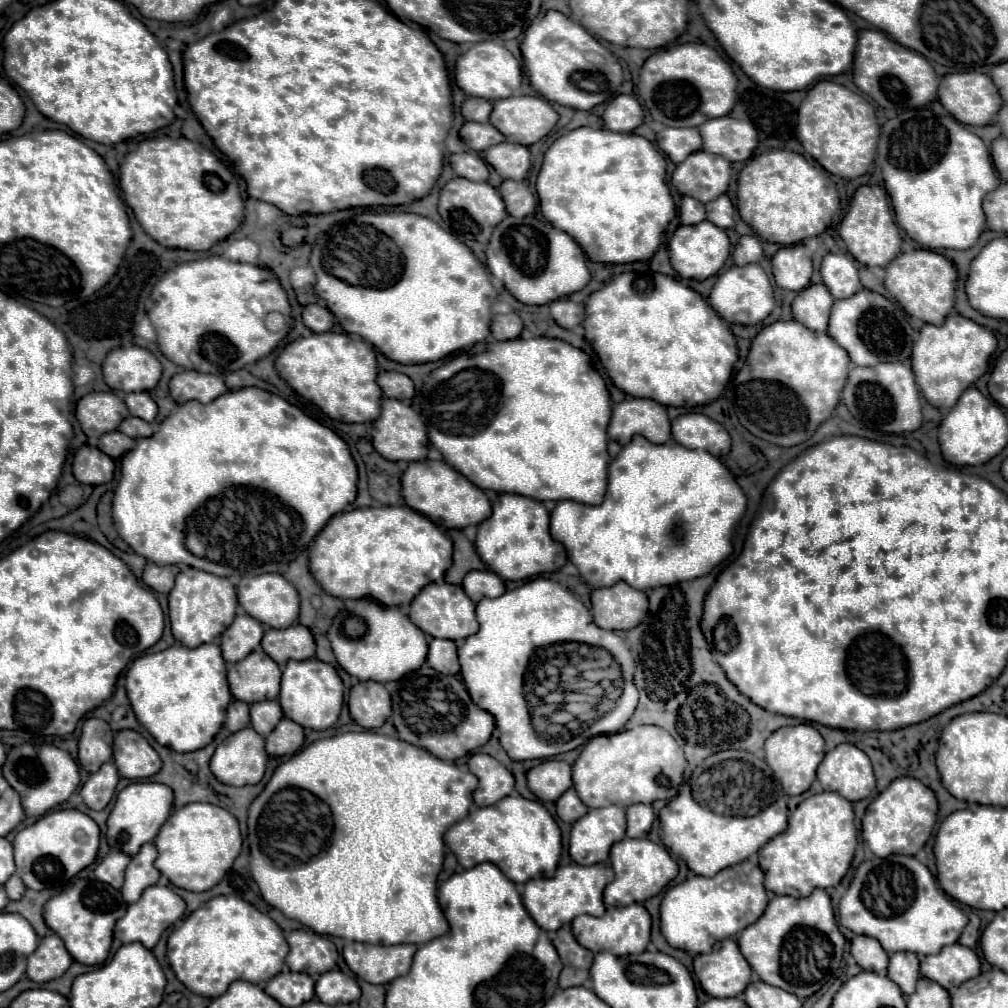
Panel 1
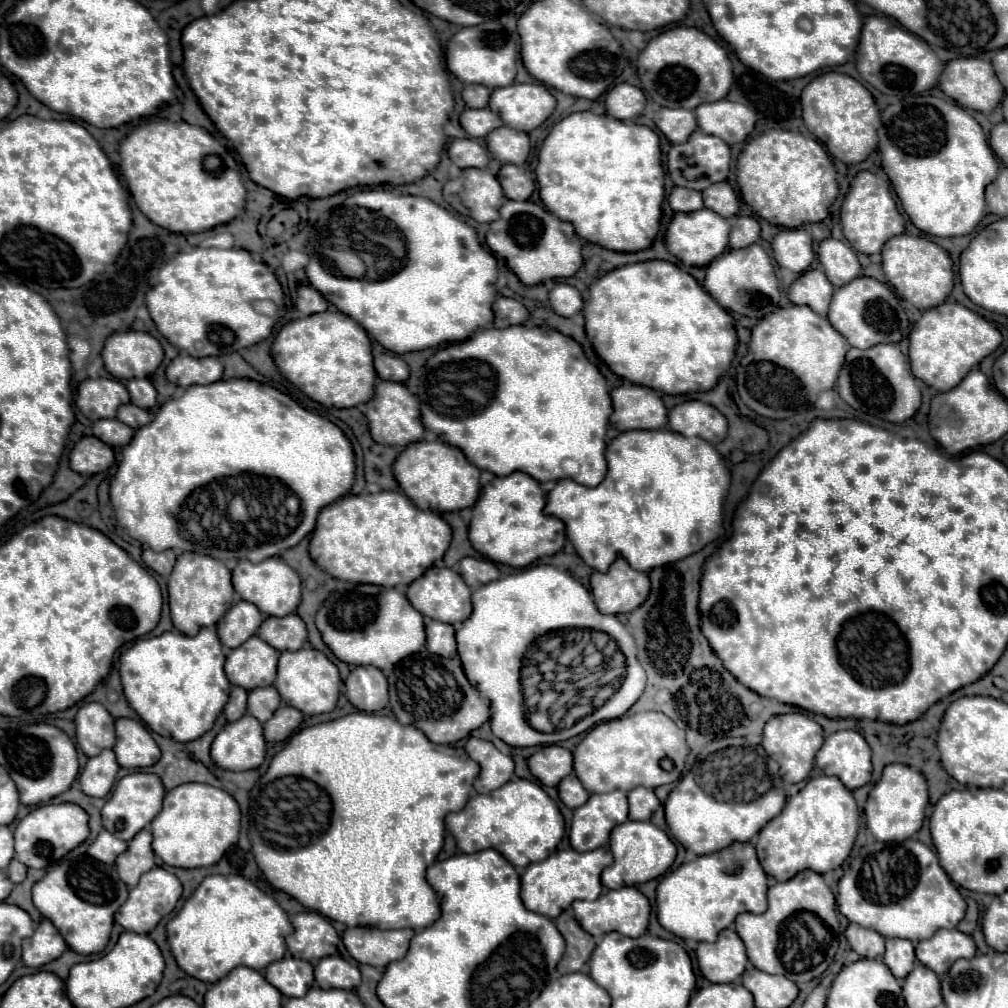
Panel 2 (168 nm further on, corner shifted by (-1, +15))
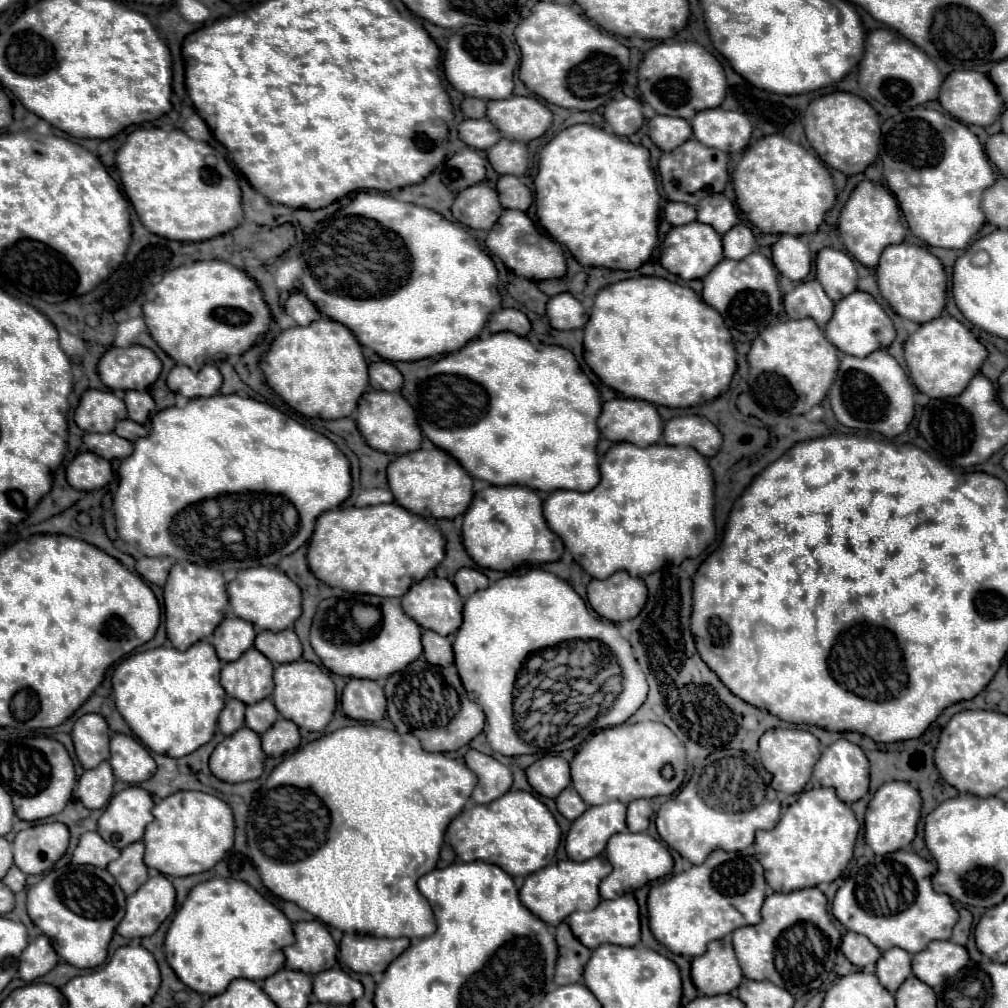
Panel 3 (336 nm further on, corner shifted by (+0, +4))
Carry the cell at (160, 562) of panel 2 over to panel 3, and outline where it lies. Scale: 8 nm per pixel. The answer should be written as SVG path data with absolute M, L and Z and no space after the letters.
M139 558L137 564L135 564L135 570L147 580L147 582L153 582L157 586L163 586L165 580L167 580L167 574L169 574L169 568L171 568L173 560L171 558Z

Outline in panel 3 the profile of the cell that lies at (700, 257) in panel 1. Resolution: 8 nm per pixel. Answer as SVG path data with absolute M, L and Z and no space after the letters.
M701 222L675 226L669 230L667 238L661 244L661 258L659 260L665 270L669 270L671 274L677 274L683 280L705 278L707 272L723 260L721 236L713 228L709 228L707 224L701 224Z

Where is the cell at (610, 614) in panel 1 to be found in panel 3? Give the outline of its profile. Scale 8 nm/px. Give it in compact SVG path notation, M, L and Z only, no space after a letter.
M615 572L607 580L591 580L587 586L587 600L589 600L589 606L601 618L617 624L617 622L629 620L629 618L637 616L637 612L641 612L641 608L645 606L645 600L647 600L647 588L641 578L633 578L627 572Z

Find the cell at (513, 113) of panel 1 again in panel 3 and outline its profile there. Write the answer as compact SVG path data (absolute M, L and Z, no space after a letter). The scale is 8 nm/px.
M511 96L487 102L487 120L495 124L505 138L531 142L551 126L551 112L537 98Z

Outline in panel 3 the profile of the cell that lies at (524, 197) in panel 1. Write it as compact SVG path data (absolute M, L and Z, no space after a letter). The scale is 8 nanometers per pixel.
M501 176L497 180L497 192L503 208L515 208L525 212L533 202L531 190L517 176Z

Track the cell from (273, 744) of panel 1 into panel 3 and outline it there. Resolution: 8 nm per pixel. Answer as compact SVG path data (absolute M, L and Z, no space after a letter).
M279 718L265 734L261 734L261 742L263 742L263 752L267 756L283 756L285 752L297 750L299 748L299 728L285 718Z

